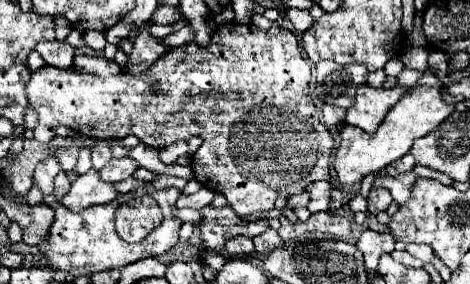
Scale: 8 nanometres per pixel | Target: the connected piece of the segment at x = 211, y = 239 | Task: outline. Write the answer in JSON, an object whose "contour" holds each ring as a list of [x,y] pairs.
{"contour":[[[205,206],[201,214],[203,214],[203,224],[199,226],[201,238],[207,244],[207,250],[213,250],[213,252],[221,252],[229,238],[243,236],[243,234],[249,234],[249,238],[253,238],[263,230],[267,230],[267,220],[243,222],[229,206],[225,208]]]}

